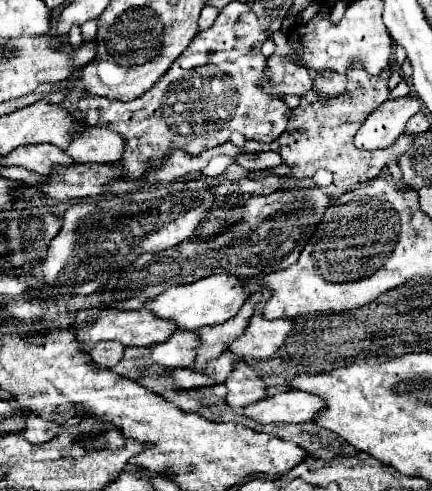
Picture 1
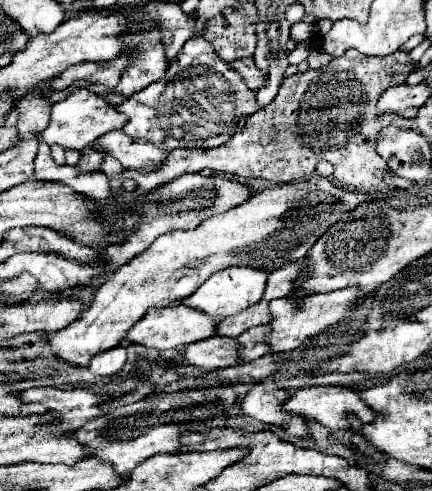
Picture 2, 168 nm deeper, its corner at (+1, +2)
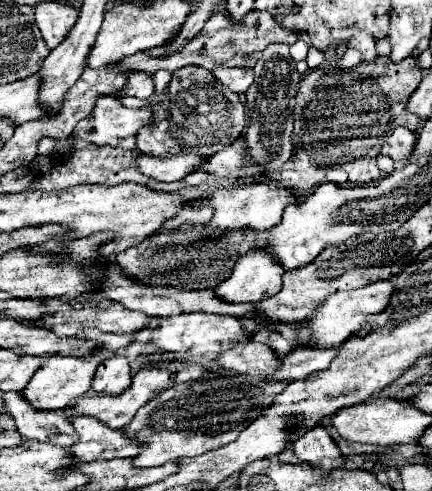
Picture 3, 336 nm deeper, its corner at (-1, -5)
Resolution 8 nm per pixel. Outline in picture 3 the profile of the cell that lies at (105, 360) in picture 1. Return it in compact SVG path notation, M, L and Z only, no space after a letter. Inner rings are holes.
M111 356L103 364L99 364L93 380L93 390L109 396L123 394L131 386L131 368L127 358Z

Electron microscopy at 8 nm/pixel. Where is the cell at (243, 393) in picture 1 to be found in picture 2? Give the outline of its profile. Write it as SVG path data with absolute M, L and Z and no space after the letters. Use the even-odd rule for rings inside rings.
M265 379L261 383L255 383L251 391L239 401L239 409L243 415L249 415L261 423L271 425L283 425L289 427L291 435L305 437L307 429L301 415L291 415L281 409L281 403L289 397L289 393L281 387L277 387L275 381Z

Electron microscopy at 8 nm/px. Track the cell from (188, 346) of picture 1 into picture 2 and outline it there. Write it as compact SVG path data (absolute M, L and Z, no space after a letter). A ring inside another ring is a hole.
M213 335L205 341L193 341L193 345L185 345L183 347L183 357L189 365L199 367L199 369L207 369L207 371L221 369L221 367L231 367L231 365L237 365L237 341Z

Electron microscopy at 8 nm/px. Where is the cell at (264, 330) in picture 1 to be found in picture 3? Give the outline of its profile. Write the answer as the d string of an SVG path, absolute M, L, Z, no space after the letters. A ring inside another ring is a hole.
M373 282L365 288L351 290L351 292L337 292L329 296L319 308L313 318L307 320L309 332L313 332L313 340L307 344L309 348L339 348L343 342L347 342L351 336L365 336L371 332L371 324L367 322L369 314L379 314L383 308L387 308L391 292L395 292L391 282Z

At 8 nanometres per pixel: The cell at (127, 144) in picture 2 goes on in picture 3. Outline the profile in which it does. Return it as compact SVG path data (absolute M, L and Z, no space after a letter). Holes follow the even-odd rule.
M141 154L137 158L137 168L159 182L177 182L183 180L187 174L199 170L199 164L203 164L203 160L207 160L207 156L199 156L199 154L179 154L175 158L163 160L163 158L151 158Z

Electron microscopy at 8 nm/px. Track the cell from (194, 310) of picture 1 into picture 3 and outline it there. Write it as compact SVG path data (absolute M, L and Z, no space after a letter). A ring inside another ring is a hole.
M255 248L255 252L247 252L247 256L237 260L233 274L215 292L221 300L233 304L261 302L279 292L283 270L275 256L267 256L263 248Z

